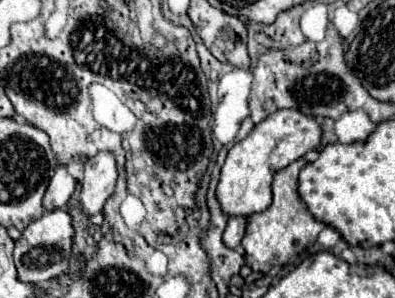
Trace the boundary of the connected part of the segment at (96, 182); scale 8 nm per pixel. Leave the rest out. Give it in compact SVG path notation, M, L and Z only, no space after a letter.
M99 153L85 161L85 175L79 185L79 207L83 215L93 217L113 195L117 181L117 163L109 153Z

